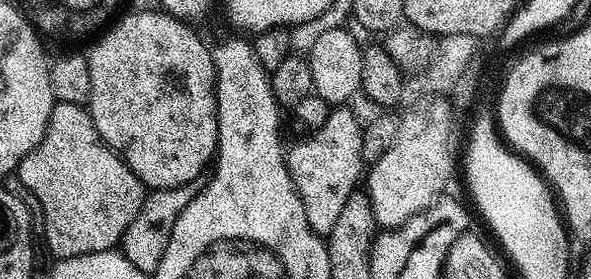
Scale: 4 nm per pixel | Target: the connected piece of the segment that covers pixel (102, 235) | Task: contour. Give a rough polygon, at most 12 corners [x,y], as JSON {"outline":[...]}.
{"outline":[[86,106],[19,162],[56,260],[118,248],[145,188]]}

